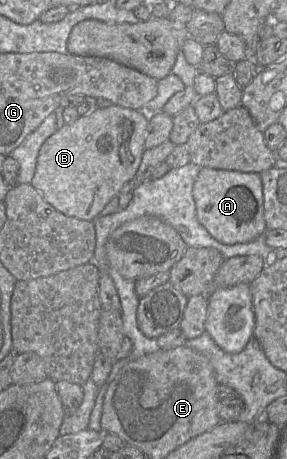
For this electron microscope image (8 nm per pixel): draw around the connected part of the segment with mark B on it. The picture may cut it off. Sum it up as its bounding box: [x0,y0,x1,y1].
[31,105,150,220]

